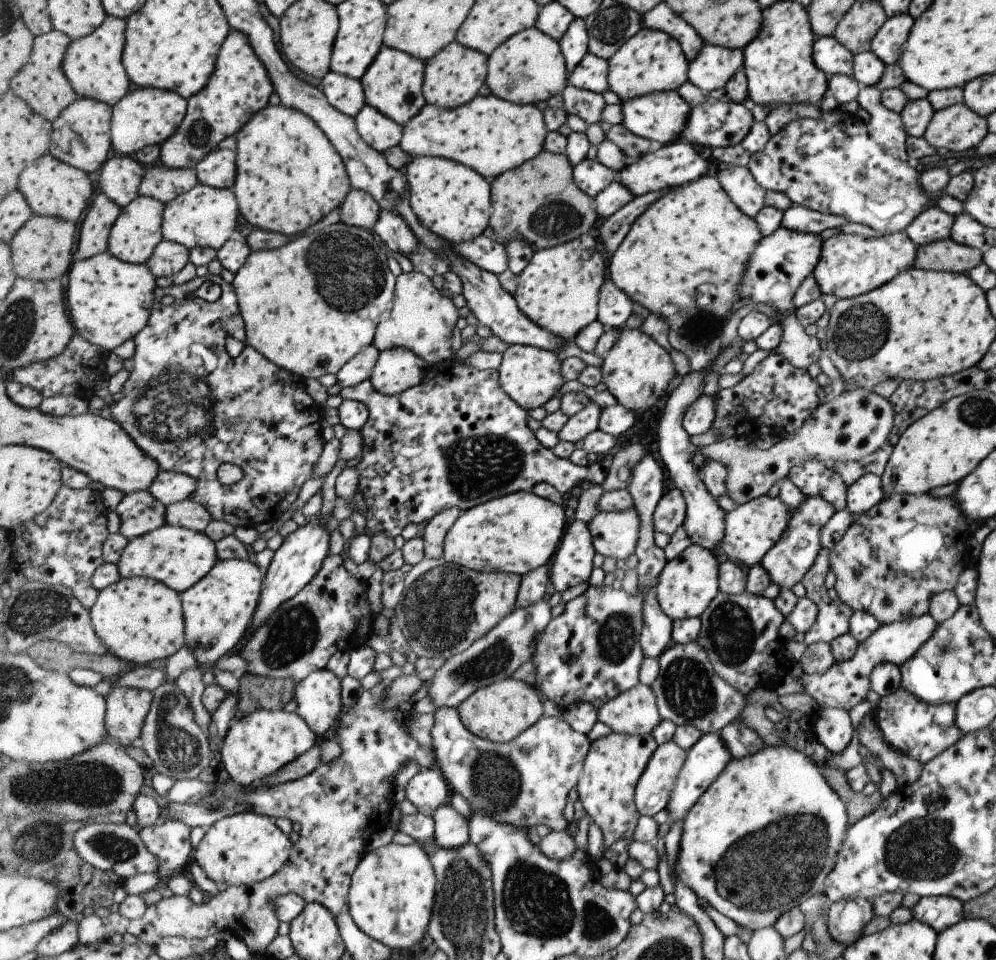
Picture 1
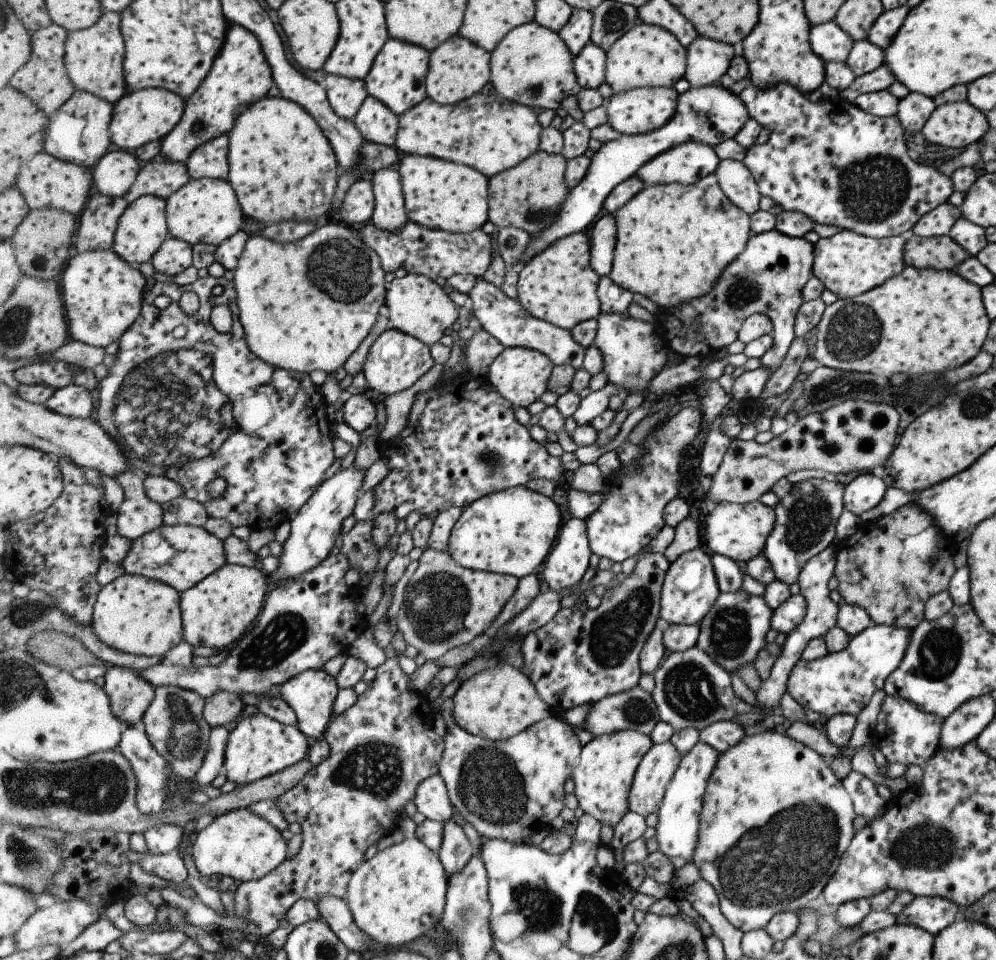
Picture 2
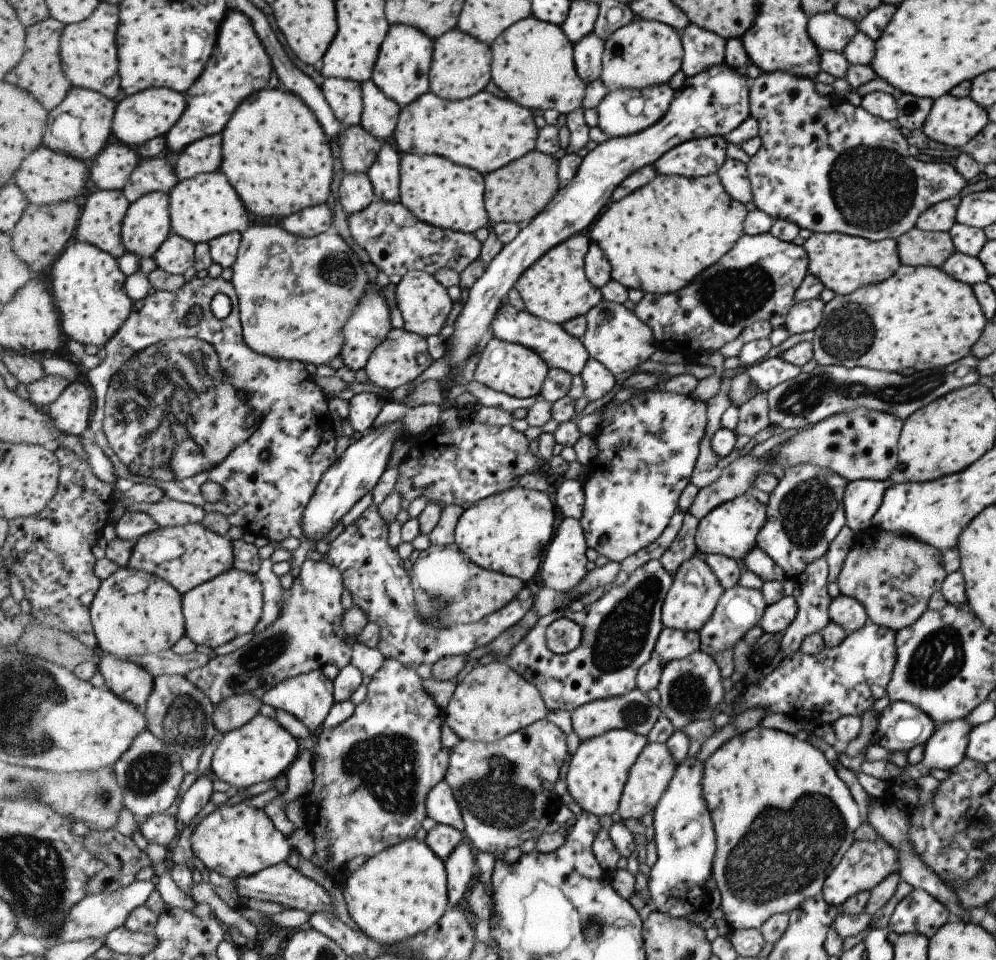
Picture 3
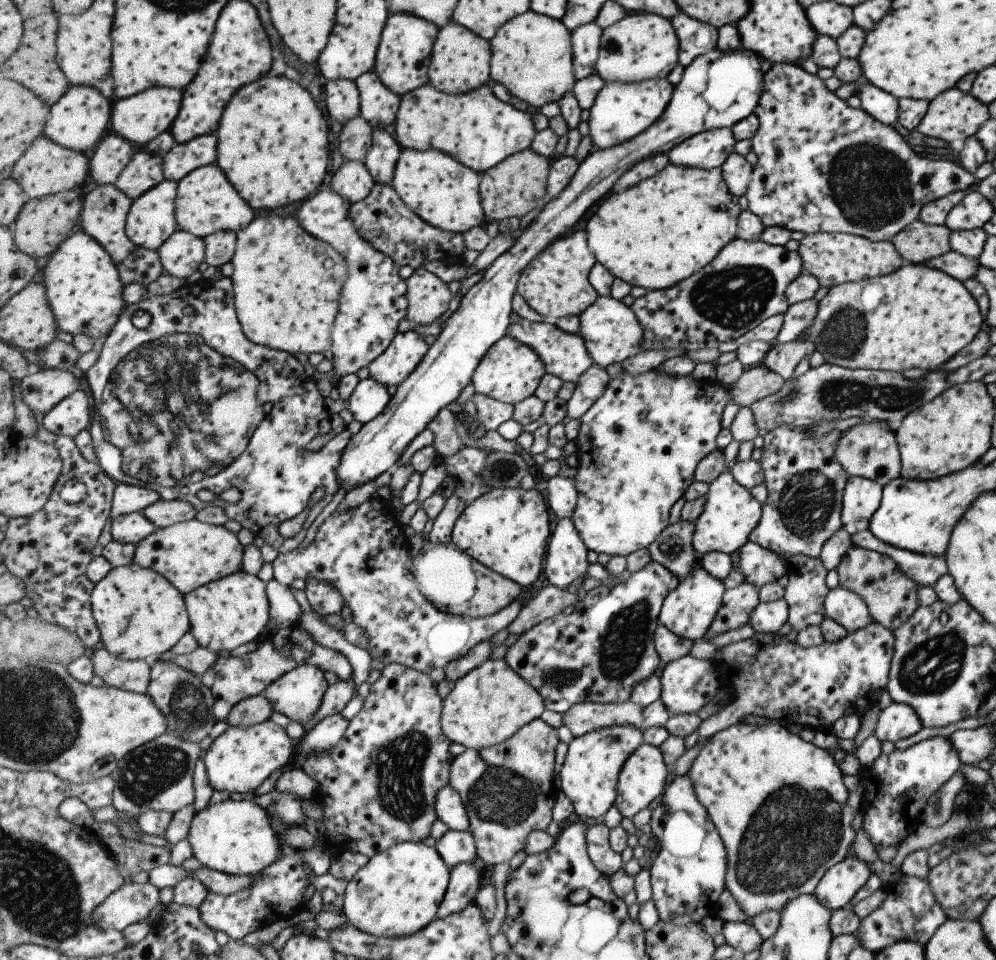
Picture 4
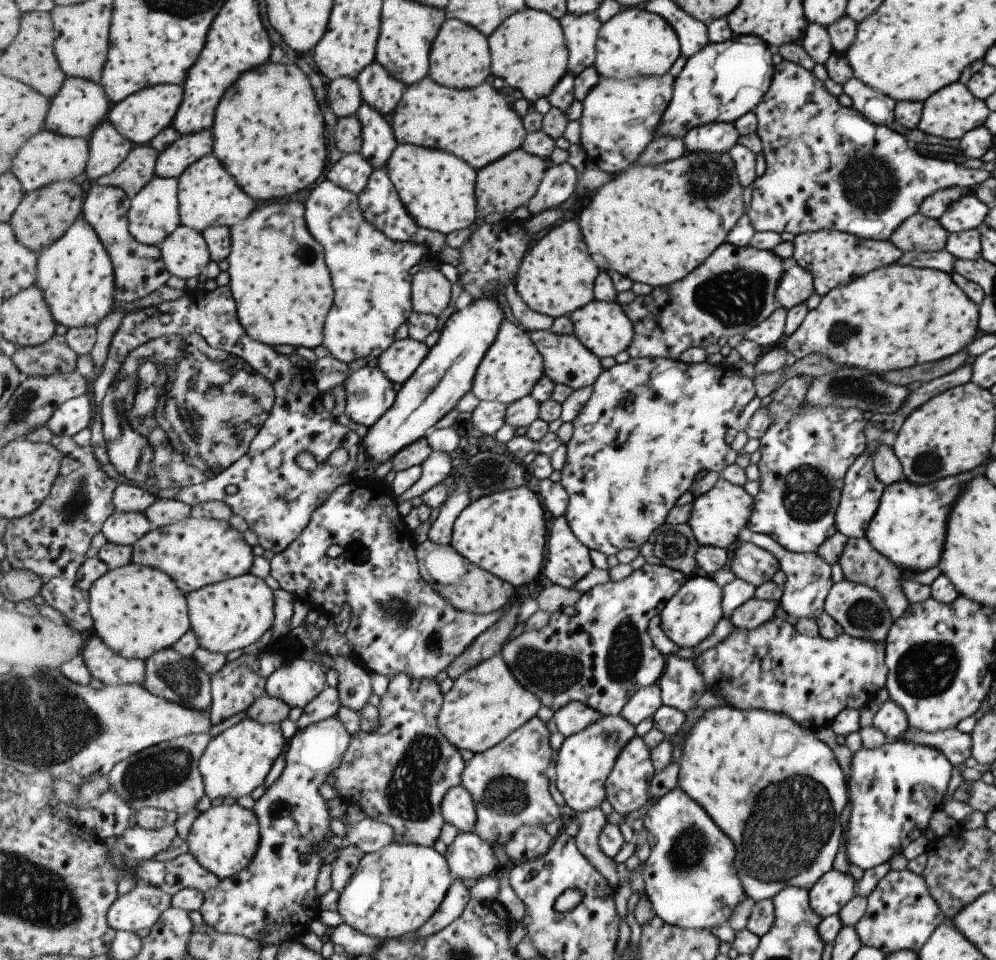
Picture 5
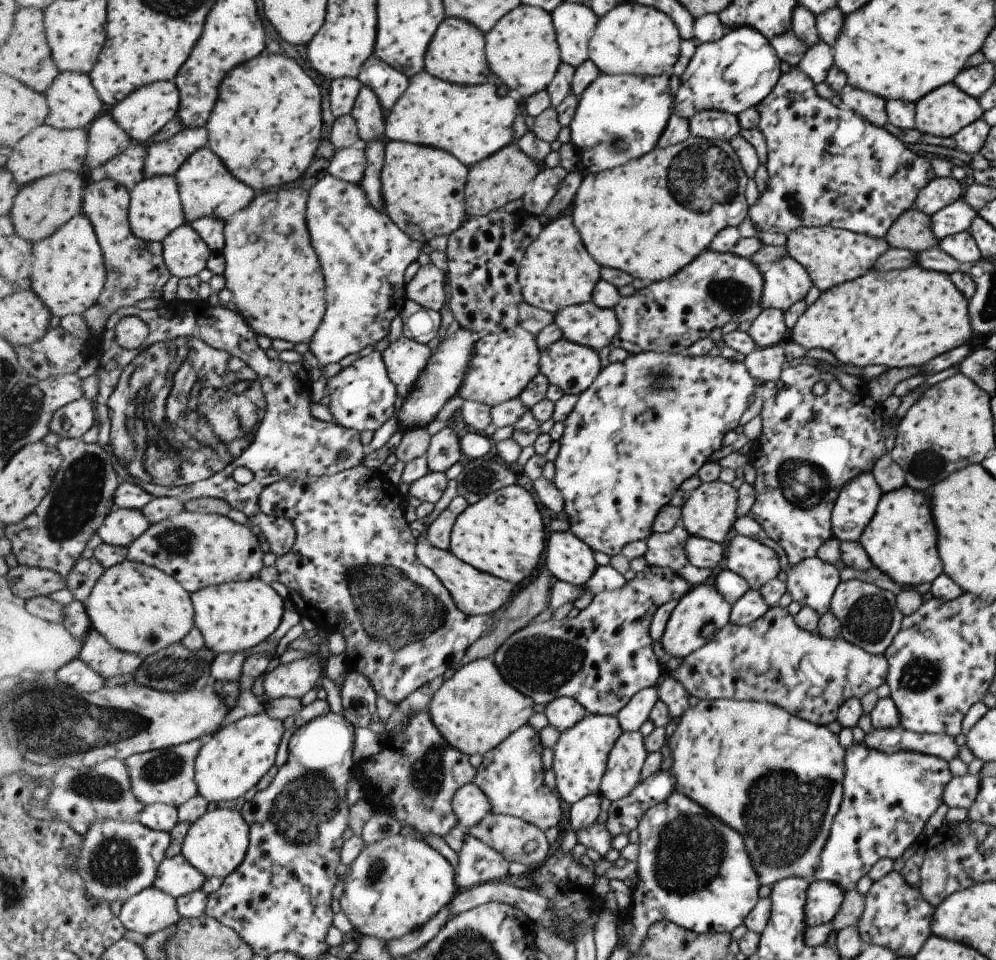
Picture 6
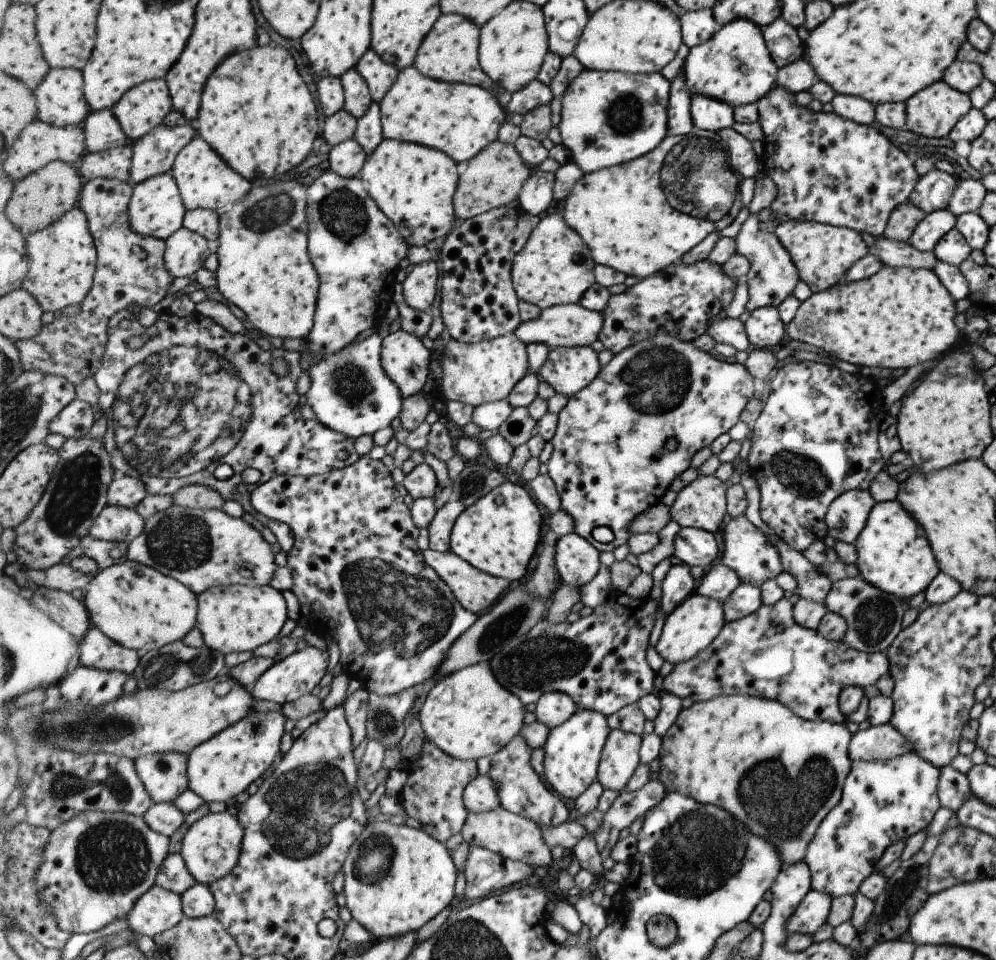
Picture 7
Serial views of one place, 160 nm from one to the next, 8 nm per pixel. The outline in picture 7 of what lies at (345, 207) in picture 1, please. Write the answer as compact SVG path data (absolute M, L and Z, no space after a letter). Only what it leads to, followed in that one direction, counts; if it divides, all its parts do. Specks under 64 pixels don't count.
M354 138L337 144L329 156L330 169L343 177L358 177L368 158L365 148Z

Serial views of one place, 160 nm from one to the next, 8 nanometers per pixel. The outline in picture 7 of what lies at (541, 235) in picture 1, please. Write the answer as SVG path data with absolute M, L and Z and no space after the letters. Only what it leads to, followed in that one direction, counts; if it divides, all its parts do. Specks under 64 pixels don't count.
M494 141L482 153L461 168L458 190L455 192L455 216L459 222L471 219L489 210L503 207L519 199L519 192L526 186L533 168L525 164L514 144Z

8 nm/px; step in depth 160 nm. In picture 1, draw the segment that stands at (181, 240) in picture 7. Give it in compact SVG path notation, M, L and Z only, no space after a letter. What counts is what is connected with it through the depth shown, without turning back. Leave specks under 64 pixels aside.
M163 239L154 256L146 263L152 273L159 276L175 276L190 262L190 250L182 244Z

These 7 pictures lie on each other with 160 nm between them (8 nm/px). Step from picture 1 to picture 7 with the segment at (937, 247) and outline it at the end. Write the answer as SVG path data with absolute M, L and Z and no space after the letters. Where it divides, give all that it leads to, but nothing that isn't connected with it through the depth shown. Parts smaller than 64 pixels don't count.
M909 202L897 204L897 206L891 210L889 218L887 218L882 237L907 243L911 232L913 232L915 226L921 222L921 218L924 217L925 213Z

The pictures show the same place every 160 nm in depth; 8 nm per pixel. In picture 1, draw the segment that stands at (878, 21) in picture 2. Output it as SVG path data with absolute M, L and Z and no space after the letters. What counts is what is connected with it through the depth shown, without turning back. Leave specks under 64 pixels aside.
M907 13L886 18L871 39L870 51L884 65L895 64L912 24L913 20Z

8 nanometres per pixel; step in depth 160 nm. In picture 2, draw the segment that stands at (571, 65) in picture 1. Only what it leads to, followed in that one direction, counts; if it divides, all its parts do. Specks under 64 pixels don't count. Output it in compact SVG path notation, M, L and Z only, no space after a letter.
M574 9L567 26L561 30L560 34L574 58L592 42L593 25L593 12L585 9Z

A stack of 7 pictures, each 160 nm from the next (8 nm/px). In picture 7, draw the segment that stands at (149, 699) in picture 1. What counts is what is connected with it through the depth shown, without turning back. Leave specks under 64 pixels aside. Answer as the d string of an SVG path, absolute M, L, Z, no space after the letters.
M93 626L79 644L79 664L89 668L133 675L141 664L141 652L127 648Z

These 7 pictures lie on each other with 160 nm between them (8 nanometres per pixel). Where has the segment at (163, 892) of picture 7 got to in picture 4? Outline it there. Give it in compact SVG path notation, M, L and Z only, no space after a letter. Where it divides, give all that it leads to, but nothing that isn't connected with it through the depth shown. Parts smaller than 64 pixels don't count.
M127 881L94 910L96 925L104 931L124 931L147 918L159 902L160 888L157 885Z

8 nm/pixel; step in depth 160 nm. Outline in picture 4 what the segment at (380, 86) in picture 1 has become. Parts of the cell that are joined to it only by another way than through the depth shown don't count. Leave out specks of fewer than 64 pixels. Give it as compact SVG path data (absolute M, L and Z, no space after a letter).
M409 13L390 15L378 50L376 70L383 84L402 97L430 84L430 64L440 28L427 19Z

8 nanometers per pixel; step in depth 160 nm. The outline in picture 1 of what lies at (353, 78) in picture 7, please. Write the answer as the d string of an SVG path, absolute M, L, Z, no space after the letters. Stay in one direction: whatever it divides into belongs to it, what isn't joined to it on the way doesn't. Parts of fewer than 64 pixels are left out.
M382 210L373 232L377 233L392 251L405 256L418 251L420 240L402 215Z

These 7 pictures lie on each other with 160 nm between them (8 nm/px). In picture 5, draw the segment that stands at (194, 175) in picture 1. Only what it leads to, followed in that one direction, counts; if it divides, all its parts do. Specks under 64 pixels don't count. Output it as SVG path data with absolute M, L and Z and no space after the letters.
M136 145L117 170L102 176L97 184L122 188L135 198L157 176L156 166L160 152L149 145Z

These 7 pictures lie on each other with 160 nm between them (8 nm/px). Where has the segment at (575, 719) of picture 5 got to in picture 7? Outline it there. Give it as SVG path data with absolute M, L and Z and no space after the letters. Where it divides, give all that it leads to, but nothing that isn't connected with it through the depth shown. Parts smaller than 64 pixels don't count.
M547 692L536 703L534 714L538 722L545 724L550 730L565 724L573 714L577 713L579 706L575 700L565 692Z

